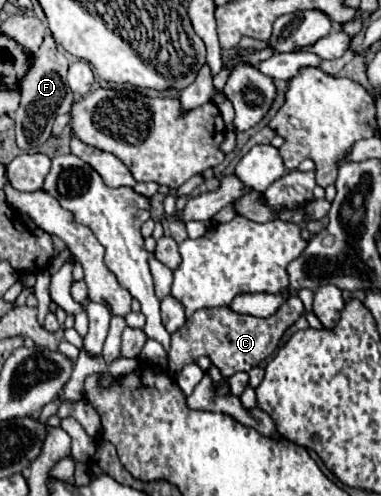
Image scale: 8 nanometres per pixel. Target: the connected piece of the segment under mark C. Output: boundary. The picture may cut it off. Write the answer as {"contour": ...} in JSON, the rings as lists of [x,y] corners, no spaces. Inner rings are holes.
{"contour":[[[291,293],[287,301],[279,307],[279,313],[271,317],[243,317],[241,313],[231,313],[227,307],[219,309],[199,309],[195,311],[179,329],[179,333],[171,333],[171,349],[169,349],[169,371],[179,373],[183,365],[193,363],[197,357],[207,355],[211,365],[215,365],[223,377],[231,377],[239,371],[249,371],[251,367],[265,361],[279,345],[279,339],[293,325],[299,315],[303,315],[301,299]]]}

